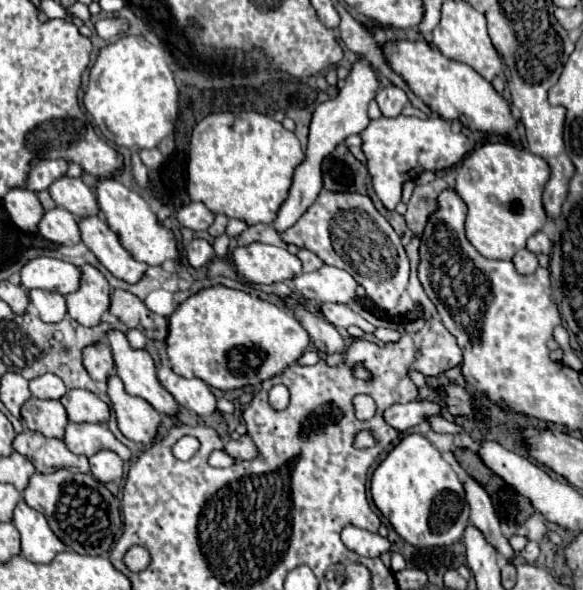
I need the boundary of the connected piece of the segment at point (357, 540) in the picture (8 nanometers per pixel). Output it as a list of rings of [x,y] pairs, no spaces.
[[[347,526],[341,532],[341,538],[349,550],[357,552],[359,556],[367,556],[367,558],[377,558],[377,556],[391,550],[391,544],[387,538],[373,534],[373,532],[367,532],[367,530],[361,530],[361,528]]]

